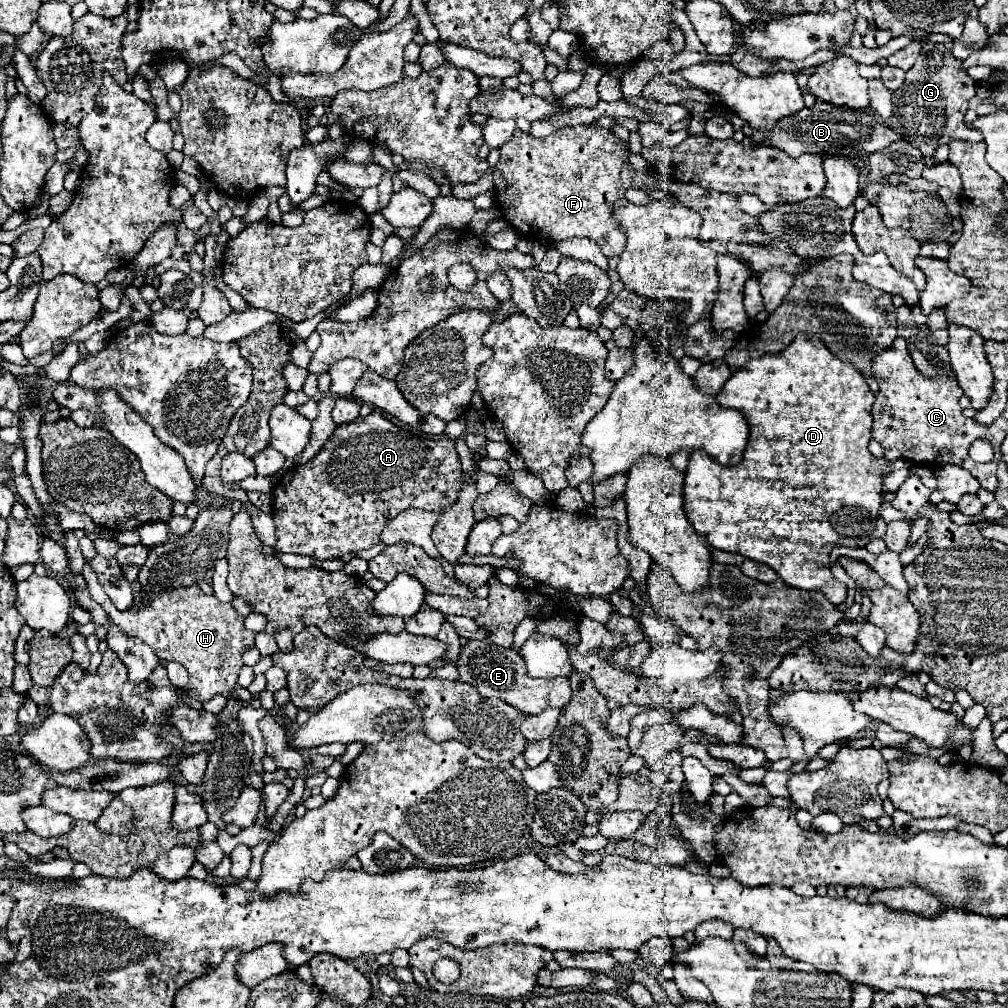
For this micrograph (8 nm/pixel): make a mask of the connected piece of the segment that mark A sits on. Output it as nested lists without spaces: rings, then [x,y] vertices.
[[[373,412],[367,418],[337,426],[337,432],[325,442],[315,458],[301,466],[293,466],[273,488],[273,520],[275,520],[275,552],[305,554],[317,560],[341,558],[379,544],[379,534],[387,520],[407,508],[441,512],[455,500],[461,484],[461,460],[451,438],[429,438],[421,432],[401,428]]]

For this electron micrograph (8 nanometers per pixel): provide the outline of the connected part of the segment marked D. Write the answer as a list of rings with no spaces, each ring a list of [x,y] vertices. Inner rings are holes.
[[[803,334],[797,336],[789,348],[785,348],[779,354],[765,354],[761,358],[753,358],[749,360],[745,366],[741,366],[729,380],[727,384],[721,388],[721,392],[717,394],[717,400],[721,406],[725,408],[737,408],[743,410],[743,414],[749,420],[751,426],[751,434],[749,434],[749,444],[743,452],[743,460],[737,466],[721,466],[714,461],[709,455],[702,450],[694,451],[689,459],[687,469],[685,470],[685,486],[683,486],[683,498],[685,498],[685,514],[689,518],[689,522],[693,524],[695,532],[699,536],[703,536],[711,548],[717,550],[725,550],[725,552],[735,552],[741,554],[749,560],[767,564],[769,568],[773,568],[785,584],[801,588],[801,590],[817,590],[823,592],[827,596],[827,600],[831,600],[831,604],[839,606],[845,602],[847,598],[847,586],[843,582],[839,582],[833,574],[831,568],[827,564],[829,554],[835,546],[853,546],[853,548],[863,548],[867,542],[871,542],[873,538],[883,538],[885,536],[885,522],[883,518],[875,518],[879,516],[879,506],[881,506],[881,478],[885,472],[889,470],[899,470],[899,468],[907,468],[909,464],[901,458],[897,460],[891,468],[887,460],[877,460],[871,452],[869,452],[869,440],[871,440],[871,426],[873,426],[873,416],[871,416],[871,406],[875,402],[875,394],[869,390],[863,374],[851,364],[851,362],[843,362],[837,356],[833,356],[827,346],[823,344],[823,340],[807,340]]]

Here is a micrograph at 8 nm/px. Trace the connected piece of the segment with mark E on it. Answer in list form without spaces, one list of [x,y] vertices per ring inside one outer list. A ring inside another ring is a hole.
[[[469,640],[465,648],[461,648],[459,660],[459,680],[473,684],[477,692],[485,698],[499,698],[523,714],[541,714],[545,708],[565,708],[571,702],[571,684],[569,678],[553,678],[553,680],[537,680],[525,672],[523,658],[513,648],[501,648],[491,644],[489,640]]]

